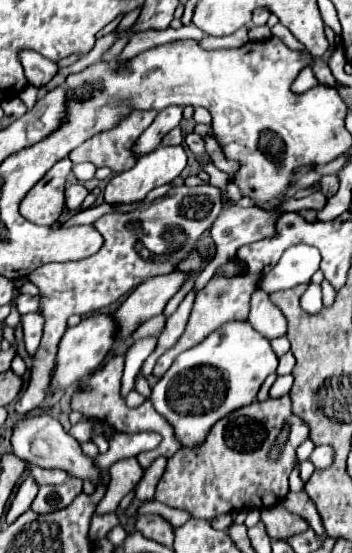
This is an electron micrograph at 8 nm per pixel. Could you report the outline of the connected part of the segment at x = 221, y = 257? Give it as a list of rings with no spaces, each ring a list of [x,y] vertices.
[[[190,132],[190,134],[186,134],[186,144],[188,144],[188,148],[196,154],[196,158],[198,158],[200,162],[204,162],[202,168],[210,174],[210,184],[216,186],[216,188],[220,188],[220,196],[222,196],[222,212],[220,212],[220,216],[216,218],[214,226],[210,228],[210,236],[212,236],[212,240],[214,240],[214,244],[216,244],[216,256],[206,264],[204,272],[196,278],[196,284],[194,284],[196,288],[194,288],[194,290],[202,290],[202,286],[208,284],[208,280],[216,274],[216,270],[218,270],[222,264],[226,264],[228,260],[232,260],[232,258],[236,256],[236,250],[238,250],[240,246],[252,244],[252,242],[262,240],[262,238],[272,238],[270,234],[276,232],[276,220],[278,220],[282,214],[286,214],[286,212],[296,212],[296,210],[300,210],[300,206],[302,206],[302,208],[320,210],[320,208],[326,204],[326,196],[324,196],[322,192],[312,192],[310,196],[306,196],[306,198],[302,198],[302,200],[290,198],[290,200],[282,202],[282,206],[274,206],[272,210],[264,210],[264,208],[238,208],[238,206],[234,206],[234,204],[230,202],[230,198],[228,198],[226,190],[224,190],[225,186],[230,181],[230,176],[224,174],[224,172],[220,172],[214,164],[208,162],[208,156],[206,156],[206,152],[204,152],[204,140],[202,140],[196,132]]]

